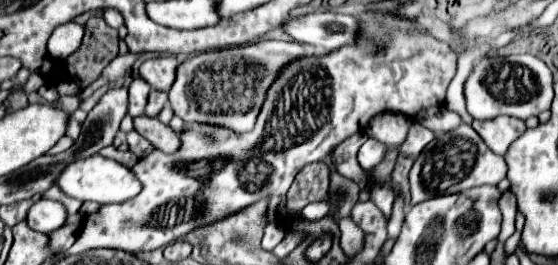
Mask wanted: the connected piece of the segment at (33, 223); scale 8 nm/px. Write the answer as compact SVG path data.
M40 199L30 207L26 219L28 219L28 227L30 229L50 235L52 231L60 229L66 223L68 211L64 209L64 205L60 201Z

